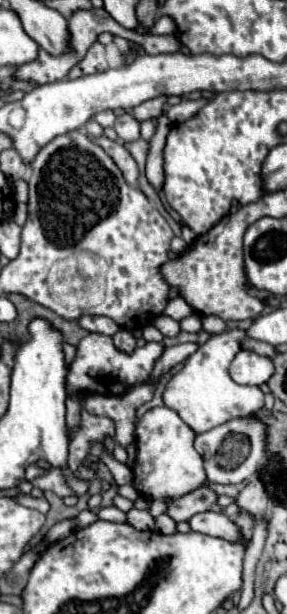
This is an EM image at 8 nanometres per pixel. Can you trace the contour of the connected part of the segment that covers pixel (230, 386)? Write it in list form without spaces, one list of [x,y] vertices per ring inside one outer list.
[[[231,329],[219,335],[209,337],[207,343],[203,343],[183,365],[181,371],[177,371],[163,393],[163,401],[167,407],[179,413],[179,417],[195,431],[205,433],[225,421],[231,421],[235,417],[245,417],[263,407],[263,391],[259,387],[239,385],[229,377],[229,365],[233,357],[241,349],[241,339],[245,337],[245,331]]]

